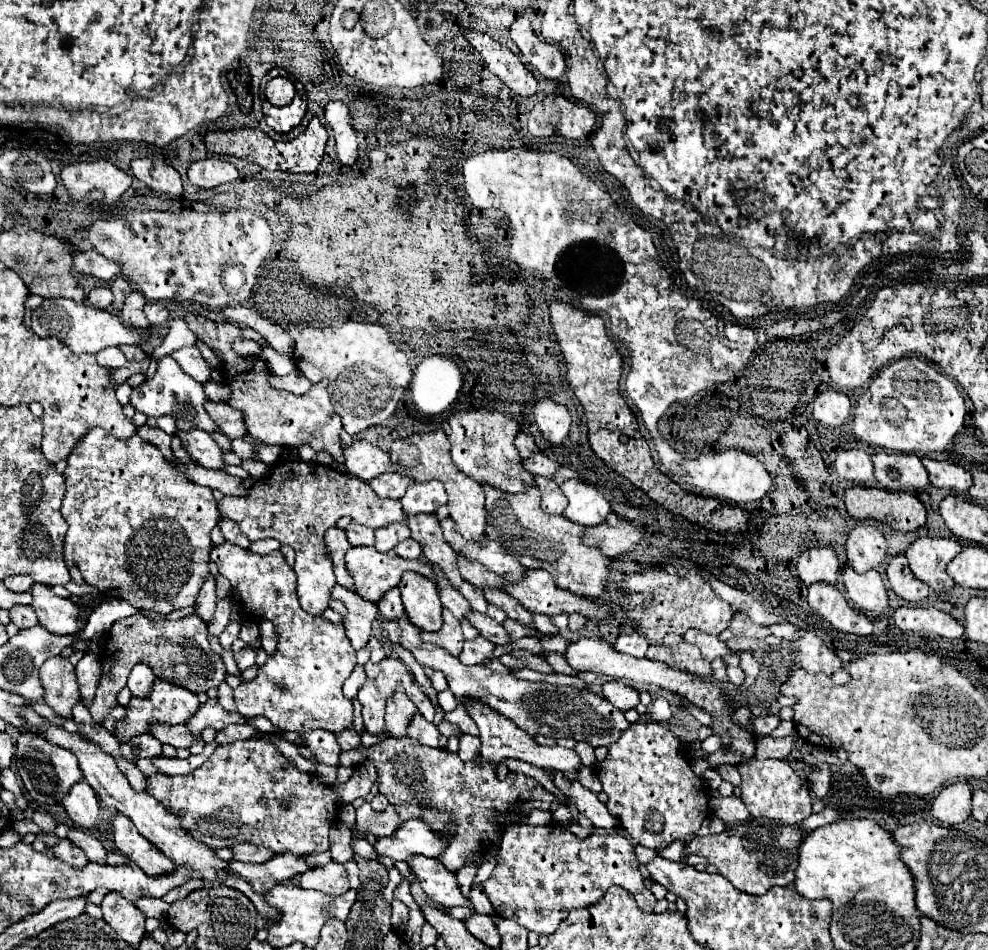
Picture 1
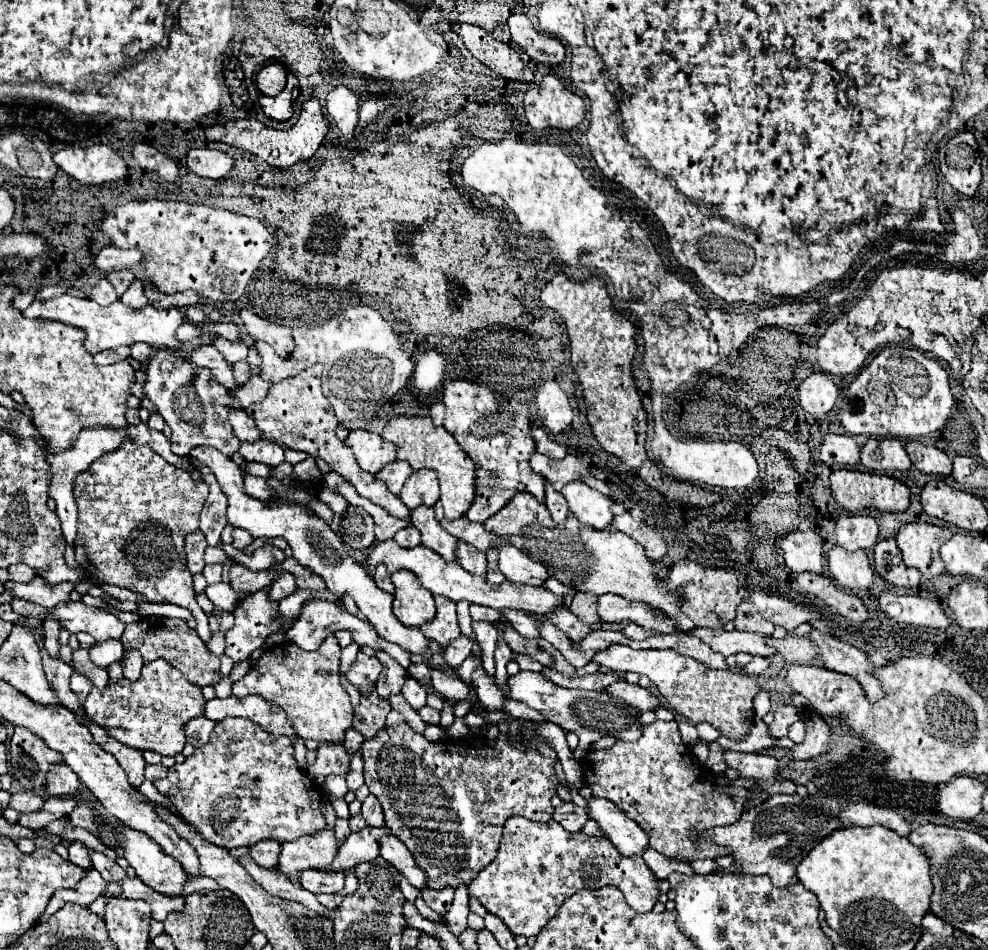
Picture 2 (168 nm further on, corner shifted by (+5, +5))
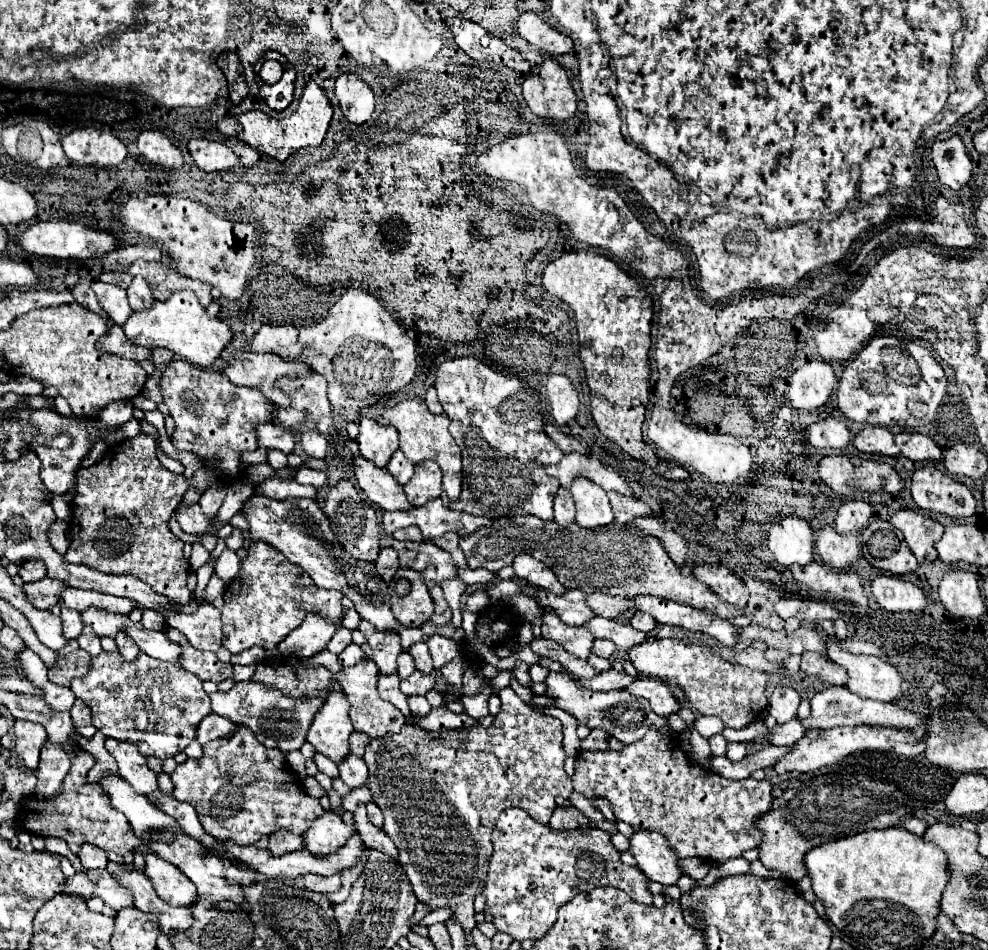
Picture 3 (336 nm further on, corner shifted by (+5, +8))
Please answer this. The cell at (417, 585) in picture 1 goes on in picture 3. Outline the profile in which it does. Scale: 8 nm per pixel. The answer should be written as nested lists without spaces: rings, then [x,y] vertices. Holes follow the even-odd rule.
[[[398,568],[396,574],[402,578],[408,578],[412,584],[412,590],[408,596],[398,596],[396,592],[392,592],[394,618],[402,626],[422,626],[434,612],[434,602],[432,602],[430,590],[428,590],[424,578],[420,576],[420,572],[416,572],[416,570]]]

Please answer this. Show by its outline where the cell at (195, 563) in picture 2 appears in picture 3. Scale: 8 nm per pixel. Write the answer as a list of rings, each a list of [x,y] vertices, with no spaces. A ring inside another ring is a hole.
[[[194,504],[190,508],[184,508],[180,506],[180,512],[176,516],[180,528],[186,532],[186,534],[192,534],[192,536],[202,536],[206,532],[206,528],[210,526],[210,518],[206,518],[202,512],[200,512],[200,506]]]

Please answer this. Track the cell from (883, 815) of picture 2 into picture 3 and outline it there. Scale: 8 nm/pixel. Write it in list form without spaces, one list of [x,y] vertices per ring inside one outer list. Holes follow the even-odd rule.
[[[912,816],[910,820],[906,818],[906,820],[900,824],[900,828],[906,828],[908,832],[912,832],[912,834],[916,834],[916,836],[922,836],[926,826],[928,826],[928,824],[926,824],[924,820],[918,820],[918,818],[914,818],[914,816]]]

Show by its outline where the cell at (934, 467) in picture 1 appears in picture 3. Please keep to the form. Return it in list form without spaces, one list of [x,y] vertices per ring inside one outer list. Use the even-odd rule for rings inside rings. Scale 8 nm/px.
[[[902,432],[896,436],[896,446],[906,458],[910,458],[914,462],[936,464],[942,460],[942,448],[932,438],[928,438],[924,434]]]

